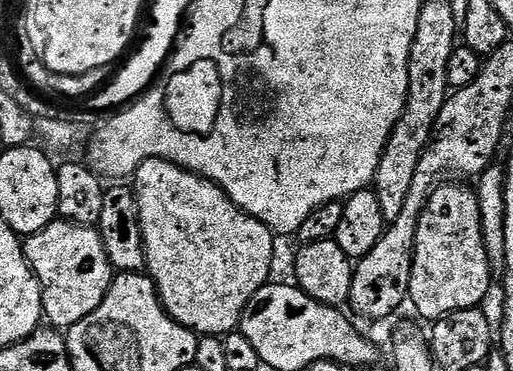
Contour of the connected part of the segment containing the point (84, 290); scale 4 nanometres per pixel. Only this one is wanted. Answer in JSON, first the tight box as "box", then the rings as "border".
{"box":[24,220,116,328],"border":[[[55,220],[40,232],[29,235],[24,249],[42,289],[42,313],[49,325],[69,328],[100,308],[116,271],[102,243],[101,233],[95,227]]]}

